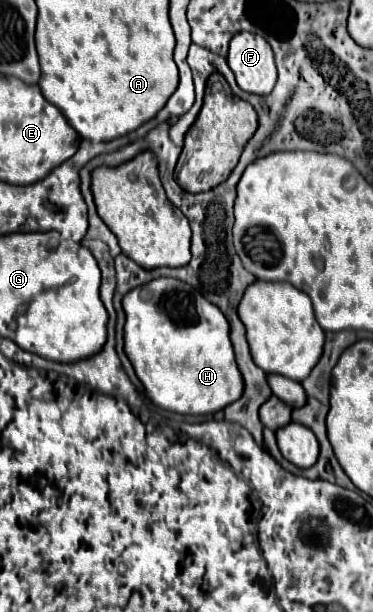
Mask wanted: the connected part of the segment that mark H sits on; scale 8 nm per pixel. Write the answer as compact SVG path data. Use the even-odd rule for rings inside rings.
M160 277L122 299L126 311L124 351L150 401L182 415L222 411L242 397L244 383L232 355L228 319L184 281ZM154 303L160 317L154 317Z

